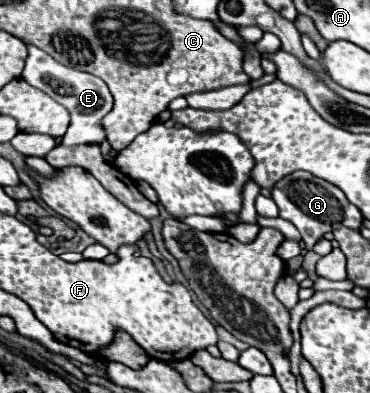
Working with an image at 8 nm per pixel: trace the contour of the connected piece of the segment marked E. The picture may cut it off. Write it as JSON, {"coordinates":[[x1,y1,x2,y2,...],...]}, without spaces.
{"coordinates":[[27,45,27,63,23,69,23,79,29,85,35,85,49,97,53,97,57,103,61,103,71,113,71,125,63,137,63,145,83,145,83,143,99,143,105,139,101,129,101,119,111,111,113,97,109,93,109,87,91,73,81,73,77,69,65,67,57,63,53,57,49,57,45,51,37,49,35,45]]}

